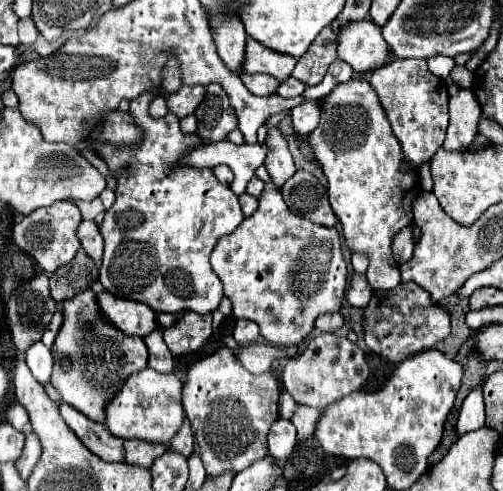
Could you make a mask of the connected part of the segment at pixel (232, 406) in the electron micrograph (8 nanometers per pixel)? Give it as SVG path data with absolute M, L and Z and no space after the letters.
M220 348L212 356L206 356L188 368L186 380L182 386L182 404L184 404L186 416L192 422L192 428L196 428L194 450L202 458L208 474L218 474L218 472L228 472L228 470L240 472L268 454L266 436L268 436L272 422L278 418L278 396L280 396L280 386L276 378L270 372L260 374L260 376L248 372L234 358L230 348Z

